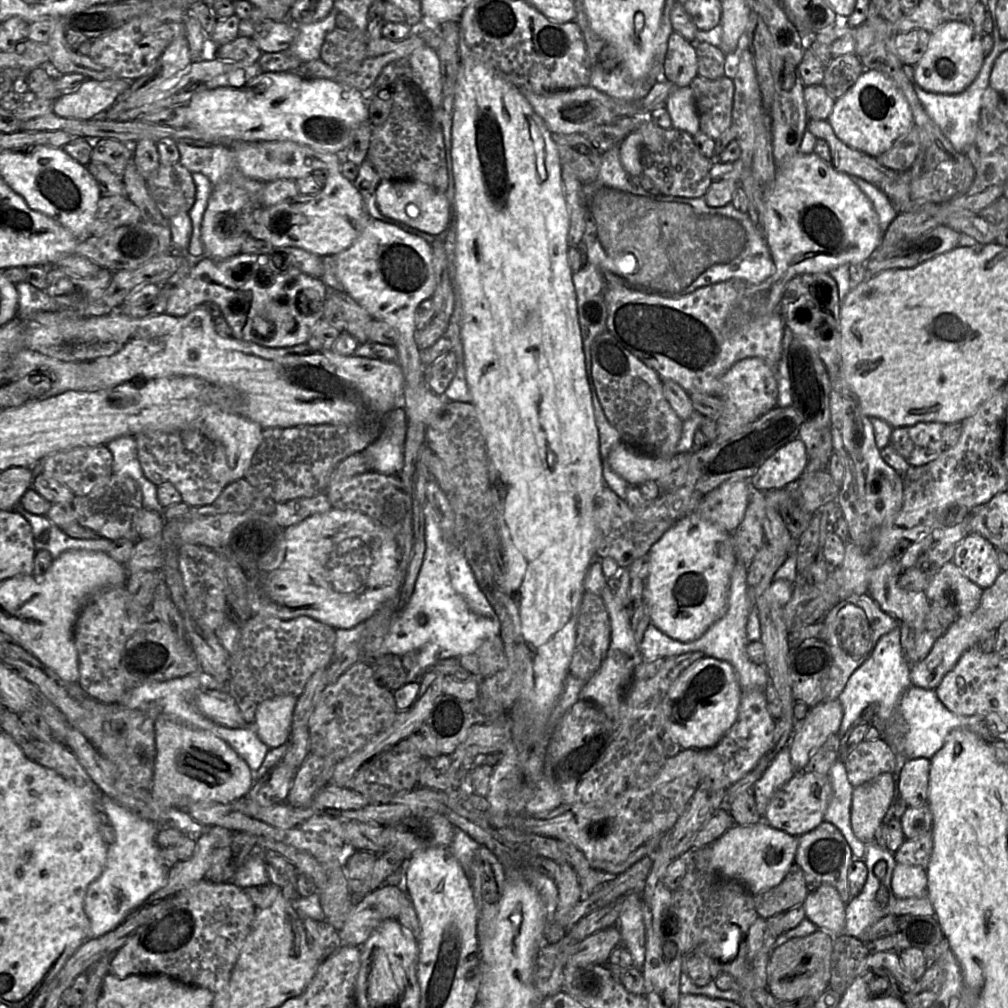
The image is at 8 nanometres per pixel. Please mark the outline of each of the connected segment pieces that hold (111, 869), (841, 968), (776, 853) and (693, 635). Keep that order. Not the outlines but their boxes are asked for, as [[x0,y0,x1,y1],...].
[[85,793,169,938],[829,934,868,996],[701,820,798,895],[644,514,737,642]]

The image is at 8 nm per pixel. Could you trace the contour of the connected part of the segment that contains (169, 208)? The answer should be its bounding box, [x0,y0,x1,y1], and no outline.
[145,163,196,219]

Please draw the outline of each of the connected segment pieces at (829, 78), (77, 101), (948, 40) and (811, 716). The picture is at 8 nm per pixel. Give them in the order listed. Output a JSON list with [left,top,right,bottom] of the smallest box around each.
[[822,54,865,99],[53,78,129,119],[914,21,985,94],[788,699,843,773]]

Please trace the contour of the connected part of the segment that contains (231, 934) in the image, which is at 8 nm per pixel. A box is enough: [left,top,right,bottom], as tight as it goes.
[109,878,256,993]

